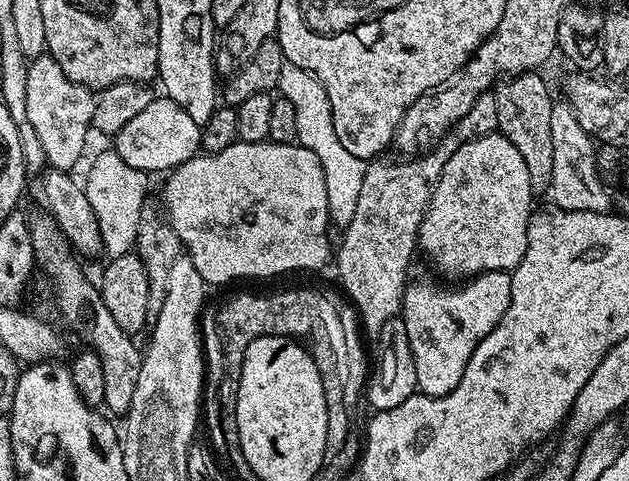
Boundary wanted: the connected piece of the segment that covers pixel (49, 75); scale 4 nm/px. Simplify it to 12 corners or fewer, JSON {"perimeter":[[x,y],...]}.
{"perimeter":[[45,53],[21,106],[48,168],[75,171],[96,96]]}

